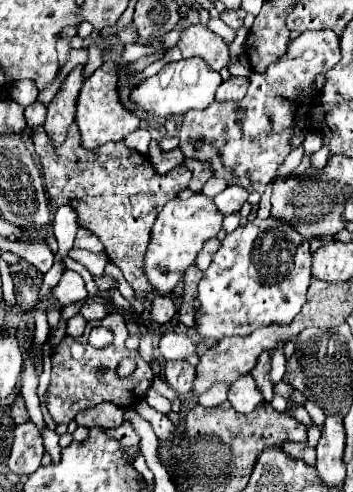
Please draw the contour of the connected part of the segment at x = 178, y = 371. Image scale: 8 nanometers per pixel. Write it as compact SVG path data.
M187 361L165 363L163 375L165 375L165 381L171 389L175 389L179 395L185 395L191 391L191 383L195 379L195 367L191 367Z

